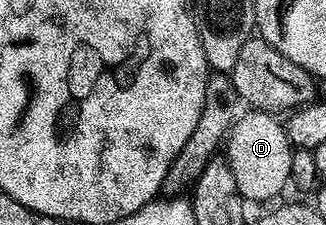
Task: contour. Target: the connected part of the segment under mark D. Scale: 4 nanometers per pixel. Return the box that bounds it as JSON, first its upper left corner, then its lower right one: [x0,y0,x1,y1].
[227,110,295,201]

